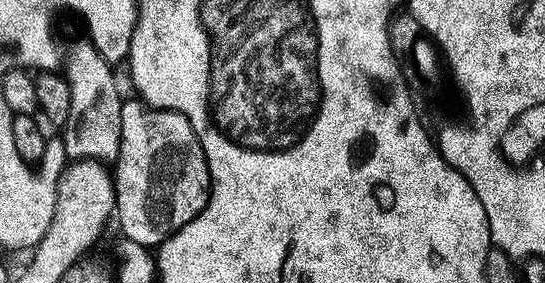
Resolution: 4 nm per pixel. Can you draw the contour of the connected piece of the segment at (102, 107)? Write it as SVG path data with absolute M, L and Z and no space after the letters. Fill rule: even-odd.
M90 42L75 44L68 52L66 49L65 68L66 64L65 79L73 90L73 110L69 110L69 122L62 136L67 143L70 159L102 162L118 160L125 97L119 93L119 84L115 81L116 69Z

